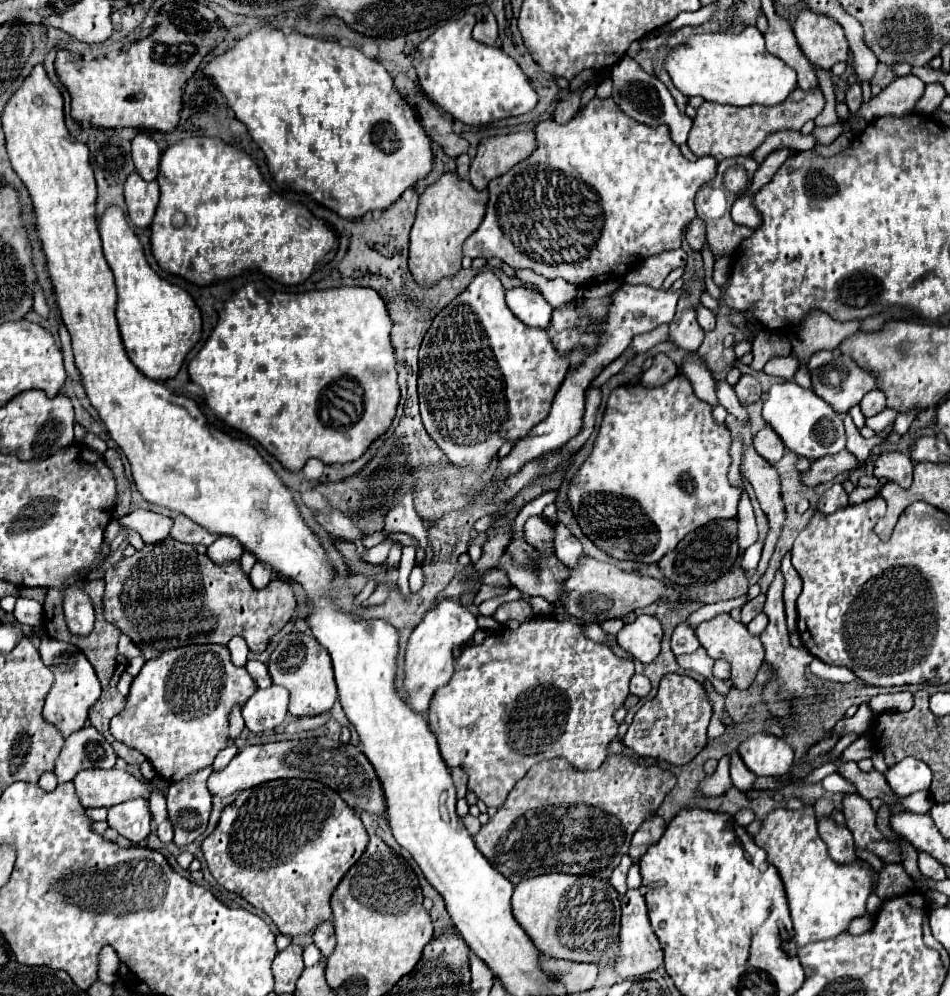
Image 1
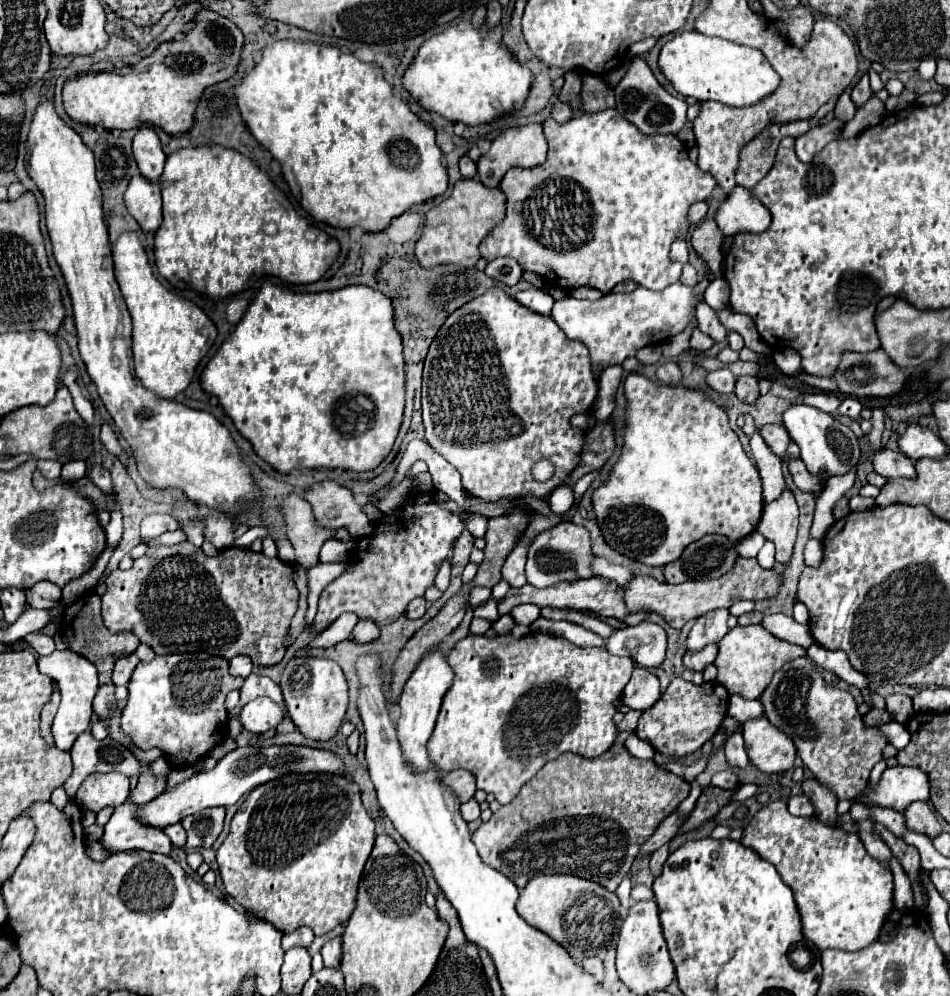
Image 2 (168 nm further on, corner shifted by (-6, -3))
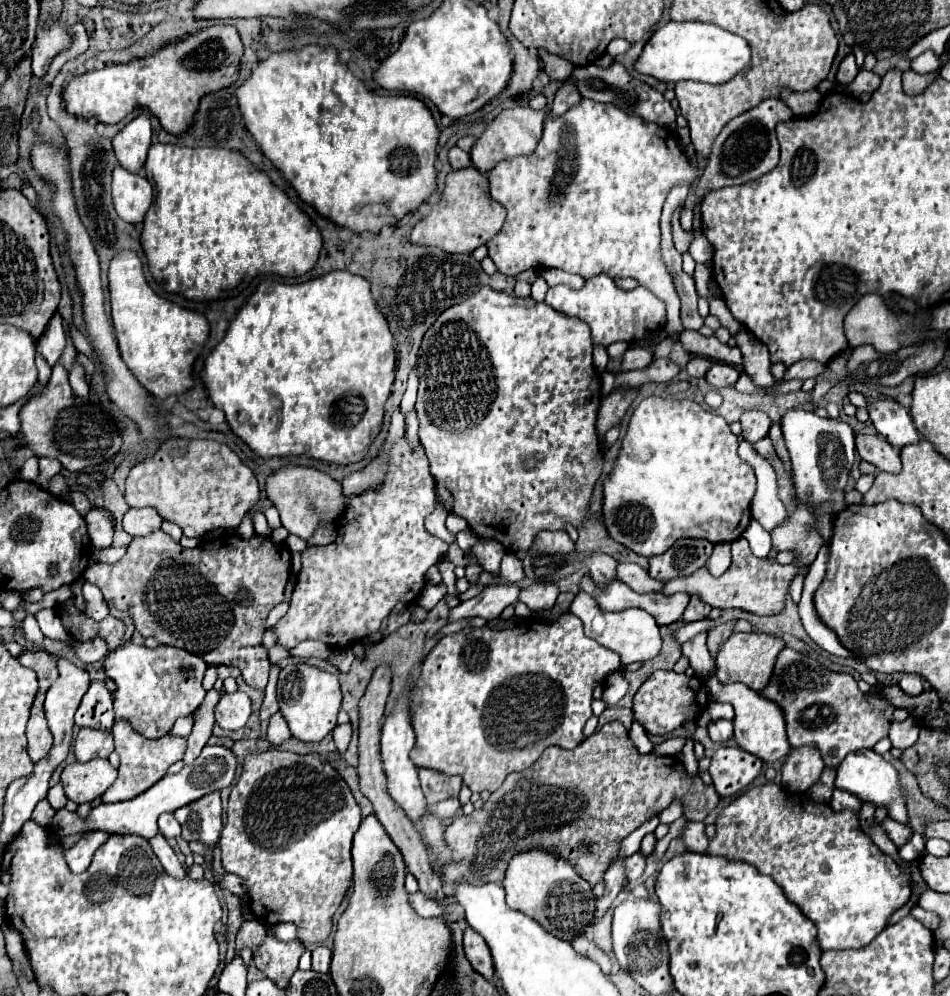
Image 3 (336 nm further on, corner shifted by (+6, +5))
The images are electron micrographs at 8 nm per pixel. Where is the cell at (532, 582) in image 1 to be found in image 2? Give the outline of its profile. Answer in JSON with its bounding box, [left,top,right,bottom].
[498,578,650,624]

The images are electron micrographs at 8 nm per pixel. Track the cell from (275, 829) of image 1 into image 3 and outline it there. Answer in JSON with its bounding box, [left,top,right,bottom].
[220,750,362,942]

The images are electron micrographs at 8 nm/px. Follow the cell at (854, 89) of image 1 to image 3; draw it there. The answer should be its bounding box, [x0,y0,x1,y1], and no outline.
[836,54,858,86]

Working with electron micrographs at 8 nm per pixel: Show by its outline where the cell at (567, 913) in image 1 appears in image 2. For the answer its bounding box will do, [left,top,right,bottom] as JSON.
[516,874,622,962]

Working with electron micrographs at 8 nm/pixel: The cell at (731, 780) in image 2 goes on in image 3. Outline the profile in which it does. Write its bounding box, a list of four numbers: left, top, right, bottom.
[708,748,760,796]

